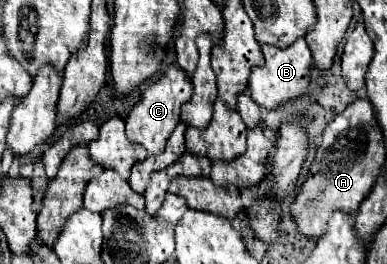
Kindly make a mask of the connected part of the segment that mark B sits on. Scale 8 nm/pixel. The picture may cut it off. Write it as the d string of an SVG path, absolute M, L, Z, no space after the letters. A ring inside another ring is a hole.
M297 39L287 49L279 49L275 45L261 45L261 51L265 55L265 65L253 67L249 77L249 95L253 101L267 109L277 109L281 103L295 99L303 95L309 87L309 75L311 75L311 49L307 47L305 39Z

